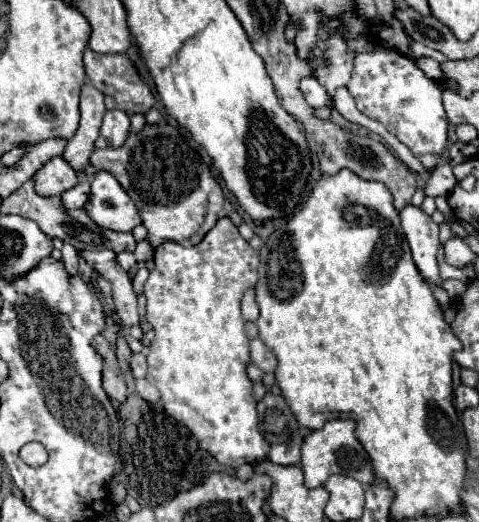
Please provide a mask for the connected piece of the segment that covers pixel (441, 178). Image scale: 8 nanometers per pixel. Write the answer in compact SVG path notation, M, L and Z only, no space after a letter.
M442 162L442 164L438 164L432 170L430 180L426 182L424 194L432 196L432 198L436 198L436 196L448 196L454 186L456 186L456 178L452 174L452 166L448 162Z

